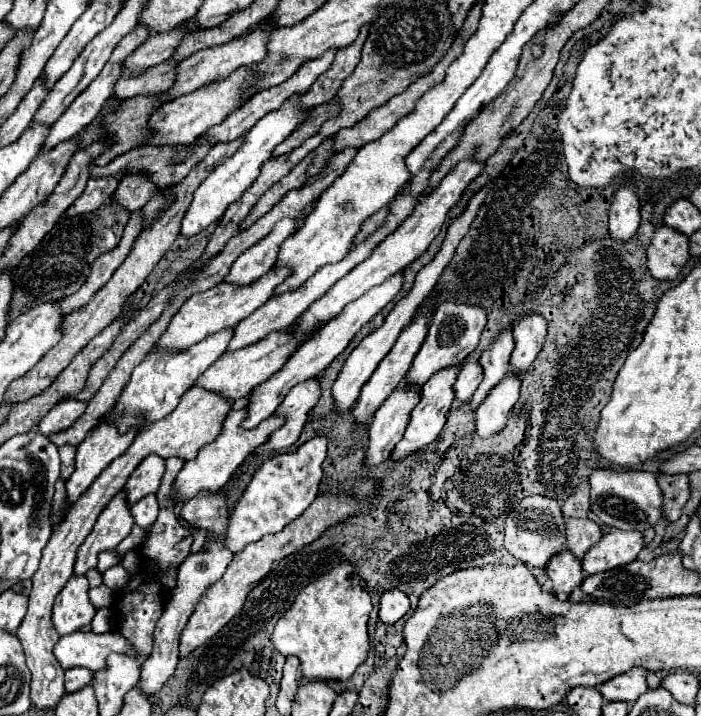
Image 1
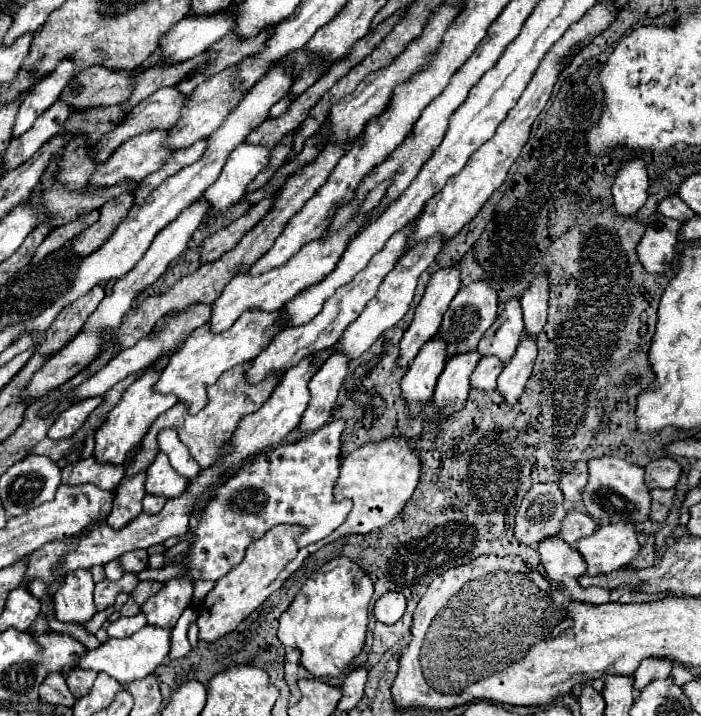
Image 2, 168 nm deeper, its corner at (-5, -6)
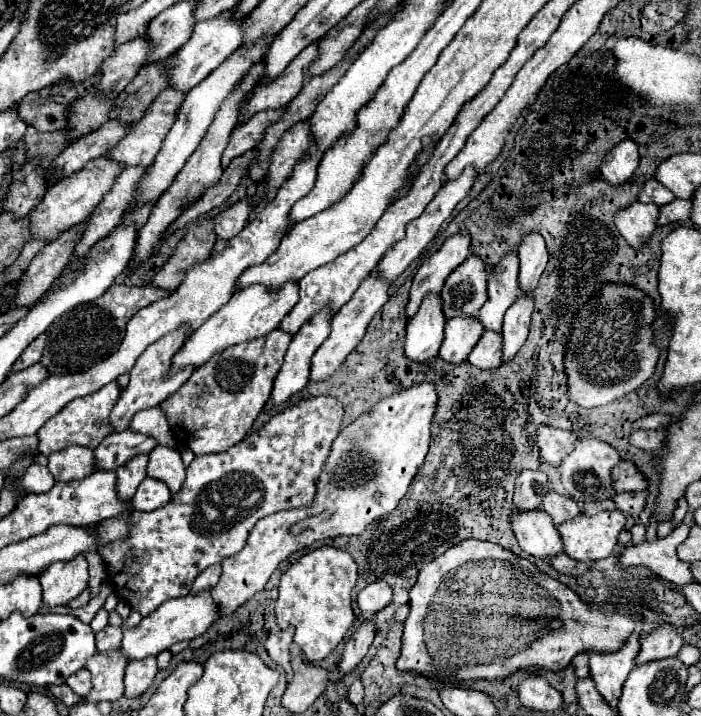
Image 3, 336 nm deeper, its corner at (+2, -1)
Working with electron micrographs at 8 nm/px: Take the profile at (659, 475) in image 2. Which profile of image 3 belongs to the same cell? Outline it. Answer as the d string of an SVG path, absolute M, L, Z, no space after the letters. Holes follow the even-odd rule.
M630 460L620 462L614 470L614 486L618 492L630 492L630 490L646 490L648 478L638 470L638 466Z

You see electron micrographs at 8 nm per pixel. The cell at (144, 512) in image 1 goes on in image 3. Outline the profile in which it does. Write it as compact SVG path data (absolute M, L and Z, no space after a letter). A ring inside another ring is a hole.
M144 478L144 482L138 486L132 498L132 508L140 512L152 512L152 510L158 510L160 506L166 506L170 498L172 494L168 486L164 486L164 482L154 478Z

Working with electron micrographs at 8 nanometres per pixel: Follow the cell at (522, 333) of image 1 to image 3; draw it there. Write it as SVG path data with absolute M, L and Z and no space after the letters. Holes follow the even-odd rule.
M540 234L524 236L524 242L518 250L520 258L520 290L522 294L532 294L538 286L538 280L548 264L546 242Z

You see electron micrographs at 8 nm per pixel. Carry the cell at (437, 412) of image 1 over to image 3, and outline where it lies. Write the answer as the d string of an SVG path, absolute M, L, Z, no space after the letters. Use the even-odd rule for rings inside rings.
M450 318L444 328L444 342L440 346L440 358L448 364L460 364L468 360L476 340L484 334L484 326L476 318Z

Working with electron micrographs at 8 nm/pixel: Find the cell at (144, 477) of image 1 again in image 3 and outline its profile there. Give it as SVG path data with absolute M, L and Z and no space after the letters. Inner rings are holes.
M156 446L150 452L146 470L148 470L150 478L164 482L172 494L176 494L180 490L180 486L184 484L184 478L186 478L186 466L182 464L180 452L174 448L168 448L168 446Z

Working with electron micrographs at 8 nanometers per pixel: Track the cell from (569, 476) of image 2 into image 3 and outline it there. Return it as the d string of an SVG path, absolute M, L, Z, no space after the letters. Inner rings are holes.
M552 426L538 428L540 454L554 468L560 468L560 462L572 452L574 444L576 444L576 434L572 434L572 432L558 430Z

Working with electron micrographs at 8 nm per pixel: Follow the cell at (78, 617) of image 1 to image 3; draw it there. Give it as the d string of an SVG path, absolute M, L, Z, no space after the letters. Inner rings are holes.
M74 558L72 562L54 562L38 576L42 584L42 598L46 606L68 604L88 588L88 564L86 558Z

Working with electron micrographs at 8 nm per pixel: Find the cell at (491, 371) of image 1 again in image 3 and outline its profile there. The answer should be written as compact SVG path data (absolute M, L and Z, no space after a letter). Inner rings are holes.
M508 254L488 276L488 300L478 316L480 324L486 330L500 334L504 314L516 300L518 292L518 256Z

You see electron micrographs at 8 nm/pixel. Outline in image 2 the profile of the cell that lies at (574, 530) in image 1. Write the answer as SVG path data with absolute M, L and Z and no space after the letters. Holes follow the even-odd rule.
M567 511L567 515L561 521L561 537L563 541L567 541L569 545L575 545L577 539L581 537L589 537L595 531L597 523L581 511Z

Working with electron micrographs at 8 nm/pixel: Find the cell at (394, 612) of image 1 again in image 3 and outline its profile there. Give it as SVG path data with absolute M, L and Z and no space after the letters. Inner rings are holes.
M374 582L368 584L360 594L358 594L358 606L364 614L372 616L386 608L392 600L392 588L386 582Z

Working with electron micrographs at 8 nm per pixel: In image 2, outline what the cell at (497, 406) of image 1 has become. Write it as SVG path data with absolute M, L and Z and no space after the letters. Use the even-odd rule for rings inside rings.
M523 335L511 361L503 367L503 373L499 375L499 381L497 381L497 389L507 399L509 405L515 405L519 395L523 393L523 387L531 375L535 357L537 357L537 341L529 335Z

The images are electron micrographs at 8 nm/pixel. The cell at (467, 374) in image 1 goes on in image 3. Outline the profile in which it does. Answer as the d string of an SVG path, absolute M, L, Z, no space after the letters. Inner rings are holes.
M486 330L482 334L480 342L476 344L476 348L472 350L468 362L472 362L472 366L476 366L480 370L494 370L496 366L502 364L500 356L502 356L502 338L500 338L500 334Z

